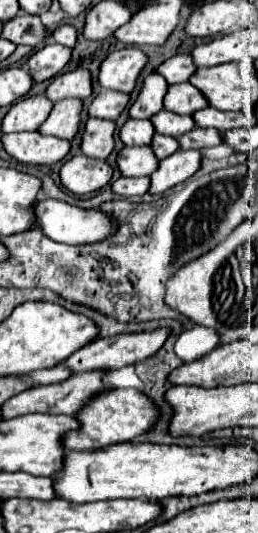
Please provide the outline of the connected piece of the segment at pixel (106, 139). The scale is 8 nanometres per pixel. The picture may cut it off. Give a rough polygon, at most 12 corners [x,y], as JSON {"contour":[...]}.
{"contour":[[89,119],[81,151],[107,159],[115,147],[115,121]]}

